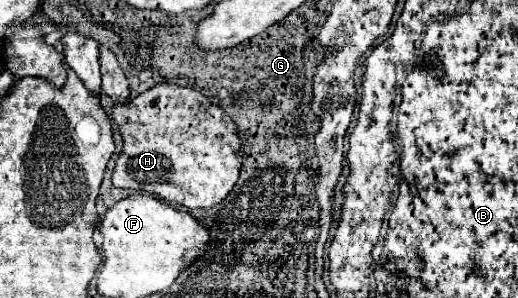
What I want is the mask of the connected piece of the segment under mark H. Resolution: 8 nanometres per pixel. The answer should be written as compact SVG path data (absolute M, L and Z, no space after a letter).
M159 83L135 99L115 103L111 119L123 137L123 151L113 169L113 185L157 195L189 209L211 207L227 197L239 177L241 139L231 117L203 93Z

